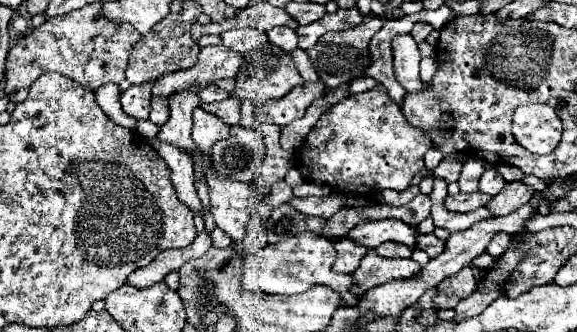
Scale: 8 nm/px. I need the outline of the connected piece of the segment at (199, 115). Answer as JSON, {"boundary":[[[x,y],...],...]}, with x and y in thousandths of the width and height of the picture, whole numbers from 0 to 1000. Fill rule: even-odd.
{"boundary":[[[340,325],[336,331],[336,386],[333,386],[333,416],[343,434],[343,446],[357,464],[364,464],[367,434],[378,422],[388,422],[388,410],[395,404],[399,380],[388,373],[385,361],[378,361],[378,349],[364,349],[364,337],[357,337],[354,325]]]}

